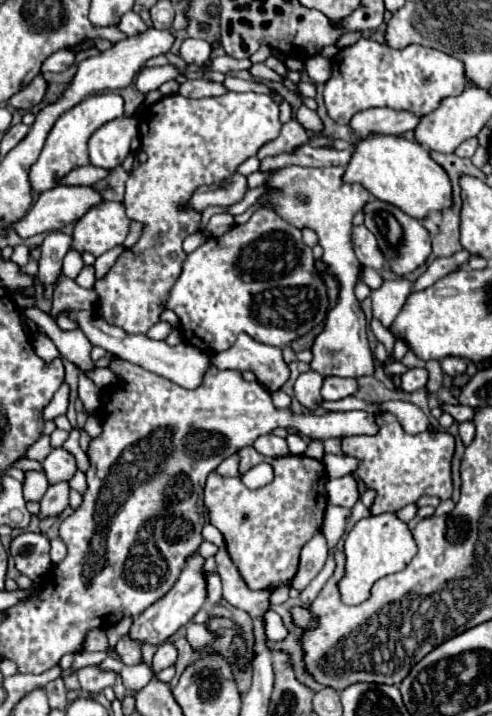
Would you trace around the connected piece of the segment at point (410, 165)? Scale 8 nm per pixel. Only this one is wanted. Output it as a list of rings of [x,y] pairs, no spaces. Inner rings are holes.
[[[370,133],[368,137],[360,137],[356,141],[356,145],[354,145],[350,163],[346,165],[346,173],[344,173],[342,179],[348,181],[348,183],[362,185],[376,199],[386,201],[386,203],[394,203],[396,207],[400,207],[402,211],[406,211],[414,219],[424,219],[428,215],[428,211],[432,211],[432,209],[442,211],[444,207],[450,207],[452,205],[452,187],[450,187],[450,179],[448,179],[446,171],[442,167],[438,167],[438,163],[430,157],[428,149],[424,149],[416,141],[404,139],[402,135]]]

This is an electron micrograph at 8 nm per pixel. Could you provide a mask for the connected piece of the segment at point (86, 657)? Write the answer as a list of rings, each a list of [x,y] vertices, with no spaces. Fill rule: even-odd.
[[[80,651],[76,657],[74,657],[74,663],[70,669],[64,669],[60,677],[68,677],[70,673],[78,671],[80,667],[88,667],[88,665],[98,665],[108,653],[90,653],[90,651]]]

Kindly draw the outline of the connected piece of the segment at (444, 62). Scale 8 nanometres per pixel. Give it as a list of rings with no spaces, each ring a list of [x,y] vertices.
[[[360,37],[354,45],[340,49],[332,57],[332,77],[324,85],[324,105],[328,115],[340,125],[348,125],[358,111],[372,107],[406,109],[416,115],[428,115],[448,95],[460,95],[464,85],[464,65],[442,51],[422,45],[408,45],[398,51]]]

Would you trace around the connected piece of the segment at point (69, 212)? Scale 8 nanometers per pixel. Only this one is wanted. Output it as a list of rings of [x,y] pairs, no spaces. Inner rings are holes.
[[[54,187],[54,189],[50,189],[50,191],[40,193],[38,201],[28,209],[28,213],[26,213],[22,219],[18,219],[16,223],[12,223],[10,229],[16,231],[22,239],[34,237],[34,235],[38,235],[38,233],[58,231],[58,229],[62,229],[64,225],[78,221],[90,207],[98,205],[100,201],[102,201],[100,195],[98,195],[92,187]]]

